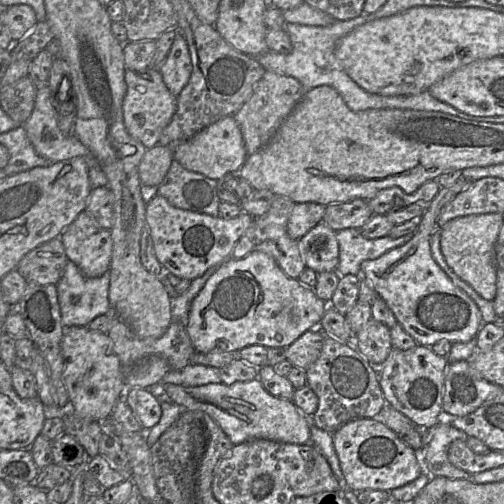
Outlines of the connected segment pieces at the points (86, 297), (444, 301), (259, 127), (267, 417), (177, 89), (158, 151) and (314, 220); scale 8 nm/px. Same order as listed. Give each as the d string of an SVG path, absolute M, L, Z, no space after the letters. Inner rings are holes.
M68 259L63 276L56 283L64 328L87 327L97 316L110 313L109 287L109 270L98 278L86 278ZM74 296L79 297L77 304L72 303Z
M461 176L451 186L441 187L418 219L418 229L409 242L361 264L361 278L371 283L377 296L392 310L397 322L419 345L431 347L440 340L468 342L477 336L484 324L476 303L436 263L430 247L430 237L438 229L442 210L469 183Z
M265 71L249 99L233 114L234 120L240 128L248 155L257 152L272 139L306 92L295 78Z
M259 378L231 385L213 383L195 387L165 385L173 403L185 410L207 413L228 436L233 445L256 439L304 445L310 442L309 418L291 401L268 393Z
M177 33L167 57L156 69L169 92L177 97L189 81L192 71L190 52L183 34Z
M156 145L147 148L137 166L140 183L158 187L165 178L173 159L173 151L167 147Z
M305 202L295 204L288 222L287 233L294 240L300 240L307 232L322 222L326 206Z

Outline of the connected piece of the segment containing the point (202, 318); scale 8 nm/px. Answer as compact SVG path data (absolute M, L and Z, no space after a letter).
M254 251L241 259L230 257L208 279L191 303L186 331L195 350L200 353L217 349L219 341L227 341L230 350L237 352L251 345L287 348L303 333L319 325L324 315L324 303L317 297L314 288L288 277L272 256Z

